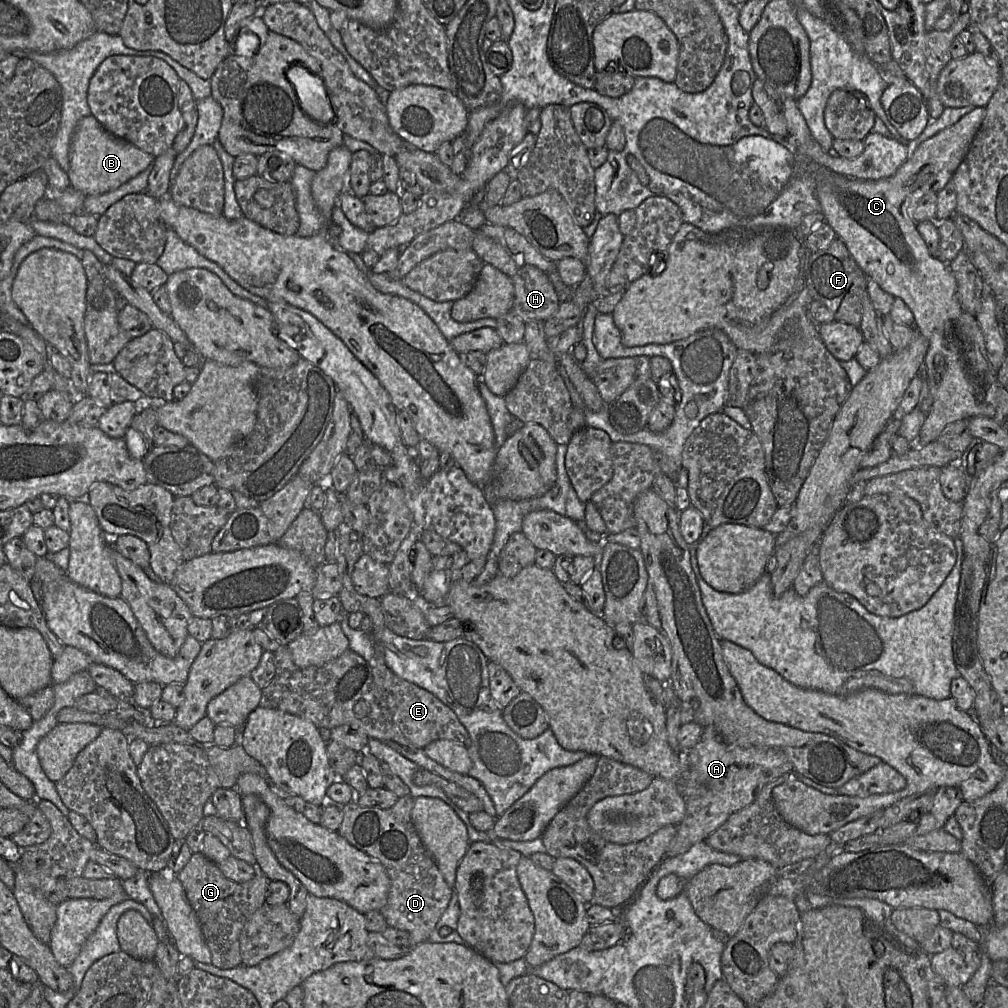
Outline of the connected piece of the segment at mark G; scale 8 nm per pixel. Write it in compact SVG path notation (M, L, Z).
M201 852L193 853L176 877L182 883L186 898L197 916L211 952L211 964L220 969L240 966L242 929L250 916L265 903L270 880L264 874L257 874L247 882L234 882L222 874L219 865L206 858Z

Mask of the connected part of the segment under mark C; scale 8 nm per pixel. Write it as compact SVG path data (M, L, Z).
M975 107L953 125L920 142L892 176L877 180L860 180L832 173L821 178L816 187L816 197L825 222L845 243L855 262L868 278L875 281L885 292L901 298L906 303L914 315L914 328L929 341L922 365L922 376L926 379L927 374L933 404L916 440L918 446L936 441L950 423L979 416L994 418L996 412L998 372L988 360L981 328L976 317L963 310L958 299L957 282L949 265L930 254L913 219L916 203L928 192L938 193L952 179L967 155L985 115L986 107Z

